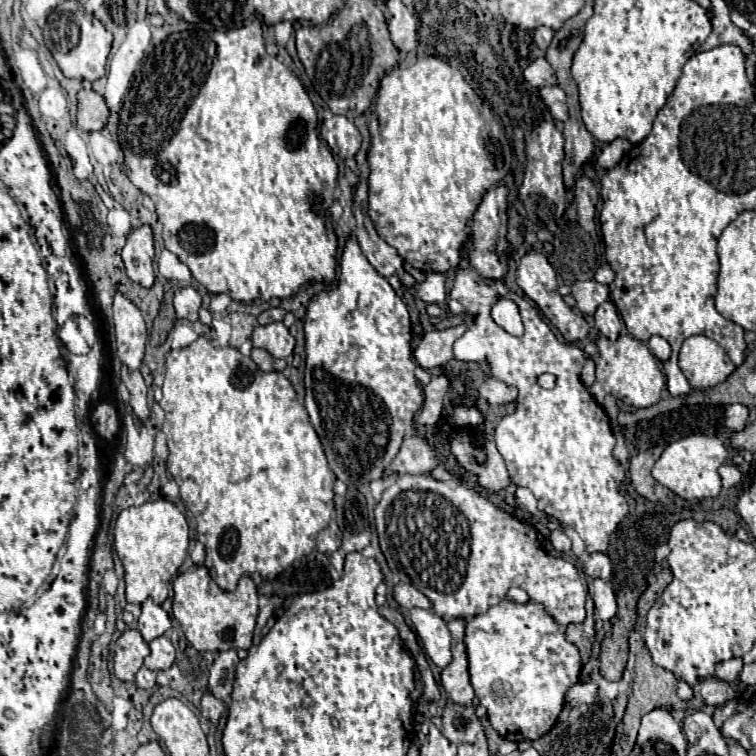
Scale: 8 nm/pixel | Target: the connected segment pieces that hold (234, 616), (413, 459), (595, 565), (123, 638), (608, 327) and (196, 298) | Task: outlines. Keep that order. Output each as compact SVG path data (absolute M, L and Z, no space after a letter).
M194 567L188 573L180 573L174 583L174 603L172 615L180 623L186 639L196 651L228 651L228 649L250 649L252 633L259 613L259 594L256 585L248 575L244 575L236 591L222 591L206 567Z
M408 435L404 437L402 449L396 455L394 463L390 465L390 471L400 475L402 473L422 475L432 471L436 465L440 465L440 457L430 449L430 445L418 435Z
M596 551L594 555L586 557L586 575L590 575L592 579L600 577L600 579L610 579L612 573L612 565L606 553Z
M138 629L124 631L116 639L114 647L114 675L120 681L134 681L134 675L142 667L142 661L148 653L148 643L142 639Z
M606 301L606 303L598 305L598 309L594 313L594 323L600 329L600 333L604 337L608 337L610 341L618 339L618 335L622 331L622 319L620 319L612 301Z
M184 287L174 297L174 309L178 319L198 321L198 309L202 305L202 297L194 287Z

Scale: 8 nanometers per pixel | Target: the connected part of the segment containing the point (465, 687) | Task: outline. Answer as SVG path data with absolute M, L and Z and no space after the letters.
M456 619L448 623L448 629L452 635L452 661L448 667L442 669L440 681L450 701L470 707L474 705L474 689L470 685L470 675L468 675L468 659L464 647L464 621Z

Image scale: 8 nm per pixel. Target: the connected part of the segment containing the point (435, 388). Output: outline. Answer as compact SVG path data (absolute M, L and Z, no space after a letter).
M432 377L432 381L424 387L424 407L418 415L420 425L436 425L438 417L442 413L442 399L448 391L448 379L446 377Z

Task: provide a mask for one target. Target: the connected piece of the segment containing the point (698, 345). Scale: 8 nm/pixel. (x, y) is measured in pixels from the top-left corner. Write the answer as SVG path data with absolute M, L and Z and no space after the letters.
M692 335L682 343L680 369L694 389L708 389L722 383L736 365L714 339L706 335Z

